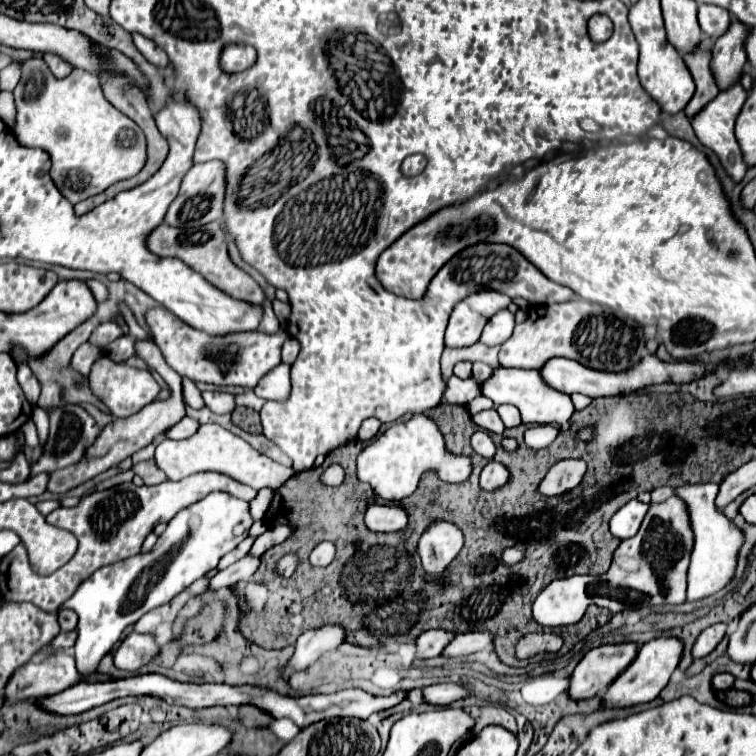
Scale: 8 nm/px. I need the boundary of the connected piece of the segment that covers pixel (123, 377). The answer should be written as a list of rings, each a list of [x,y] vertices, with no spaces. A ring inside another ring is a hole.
[[[101,357],[93,367],[91,367],[91,389],[95,395],[99,395],[105,405],[111,409],[111,413],[115,417],[127,417],[137,413],[141,407],[149,405],[151,401],[157,399],[161,387],[157,385],[157,381],[153,379],[153,375],[147,369],[135,369],[129,365],[115,365],[111,359]]]

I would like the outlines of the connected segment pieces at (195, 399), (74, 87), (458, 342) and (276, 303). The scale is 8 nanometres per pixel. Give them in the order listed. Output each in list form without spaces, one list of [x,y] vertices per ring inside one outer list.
[[[183,377],[183,399],[187,405],[191,405],[193,409],[197,409],[199,405],[203,405],[203,399],[201,399],[201,391],[195,387],[195,383],[187,377]]]
[[[41,57],[27,59],[23,61],[23,77],[15,87],[15,101],[19,109],[19,123],[13,129],[17,141],[51,153],[51,177],[73,205],[103,193],[117,181],[135,177],[147,161],[143,129],[107,101],[99,79],[91,73],[73,69],[69,77],[57,79]]]
[[[479,291],[465,297],[461,303],[455,305],[449,325],[445,331],[445,345],[447,347],[469,347],[473,345],[485,323],[491,315],[501,309],[507,309],[511,299],[497,291]]]
[[[275,299],[273,301],[273,309],[280,324],[282,326],[285,326],[287,324],[287,321],[291,312],[289,303],[285,303]]]

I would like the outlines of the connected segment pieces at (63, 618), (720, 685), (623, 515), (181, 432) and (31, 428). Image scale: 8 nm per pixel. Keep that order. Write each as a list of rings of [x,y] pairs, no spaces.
[[[59,609],[57,619],[59,619],[59,625],[61,625],[61,631],[71,631],[71,629],[77,627],[77,617],[75,617],[73,609]]]
[[[719,673],[719,675],[713,677],[713,687],[717,691],[727,691],[727,689],[733,687],[733,683],[735,683],[735,677],[729,675],[729,673]]]
[[[631,499],[627,505],[623,505],[611,519],[611,533],[619,539],[629,539],[639,531],[639,525],[649,511],[649,503],[641,503],[637,499]]]
[[[183,417],[175,427],[169,427],[165,431],[165,437],[167,439],[187,439],[187,437],[191,437],[197,431],[197,427],[199,427],[199,423],[195,419]]]
[[[29,419],[23,427],[21,427],[23,435],[25,435],[25,445],[27,447],[37,447],[39,445],[39,439],[37,439],[37,429],[35,429],[35,423]]]

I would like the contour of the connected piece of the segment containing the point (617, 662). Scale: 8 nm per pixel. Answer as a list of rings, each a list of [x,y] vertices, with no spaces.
[[[621,643],[621,645],[603,645],[591,649],[575,667],[569,685],[569,697],[591,699],[597,693],[603,693],[607,685],[635,659],[637,645]]]

